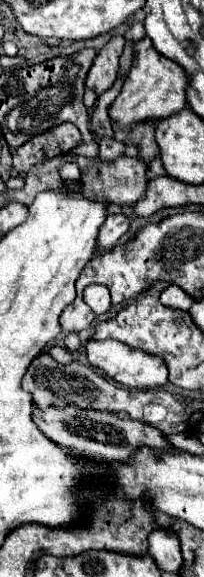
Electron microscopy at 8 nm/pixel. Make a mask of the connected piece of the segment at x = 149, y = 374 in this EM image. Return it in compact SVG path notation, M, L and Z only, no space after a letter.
M90 339L86 345L86 357L88 357L90 365L102 369L110 379L114 379L120 385L130 387L130 389L158 389L168 383L168 367L158 355L140 351L140 349L132 349L120 341Z

